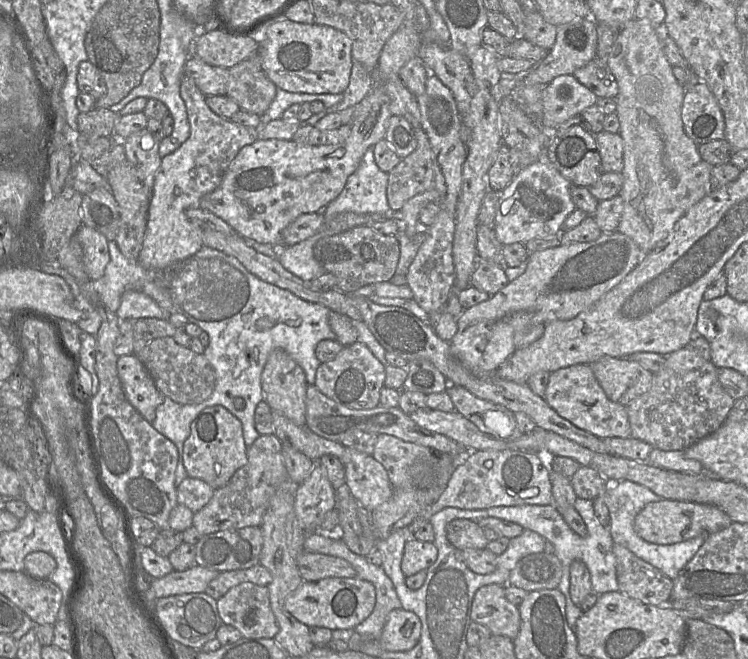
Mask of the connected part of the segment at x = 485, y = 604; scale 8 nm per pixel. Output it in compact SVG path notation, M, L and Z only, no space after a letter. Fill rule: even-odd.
M490 584L479 588L471 606L470 618L473 622L489 628L492 635L506 636L514 640L520 630L521 618L518 606L512 604L505 596L505 586Z

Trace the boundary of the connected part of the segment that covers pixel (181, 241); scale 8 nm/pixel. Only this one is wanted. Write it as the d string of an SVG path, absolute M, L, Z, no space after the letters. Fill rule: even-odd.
M182 75L180 95L190 124L189 138L174 152L162 158L148 209L147 229L138 262L149 270L164 270L193 256L203 247L203 229L186 216L190 207L199 207L201 198L222 182L240 149L258 140L259 129L245 127L215 114L194 81Z

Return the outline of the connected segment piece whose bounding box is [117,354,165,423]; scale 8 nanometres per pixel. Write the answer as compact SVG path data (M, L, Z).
M137 354L120 356L117 370L128 401L147 421L152 423L156 417L156 409L163 403L165 395L156 387L149 371Z

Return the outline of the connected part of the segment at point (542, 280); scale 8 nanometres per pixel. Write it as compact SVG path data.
M615 230L613 232L602 232L602 234L594 241L585 243L572 243L569 245L560 245L554 248L548 248L541 251L535 251L528 255L527 268L525 272L509 282L504 288L491 296L487 301L484 301L464 312L457 318L458 330L455 336L450 341L450 351L452 355L458 359L466 368L477 376L488 376L494 374L495 371L519 348L516 347L514 338L517 333L527 333L533 326L545 324L554 320L571 320L581 312L588 310L594 306L607 292L618 285L641 261L643 256L640 247L628 236Z

